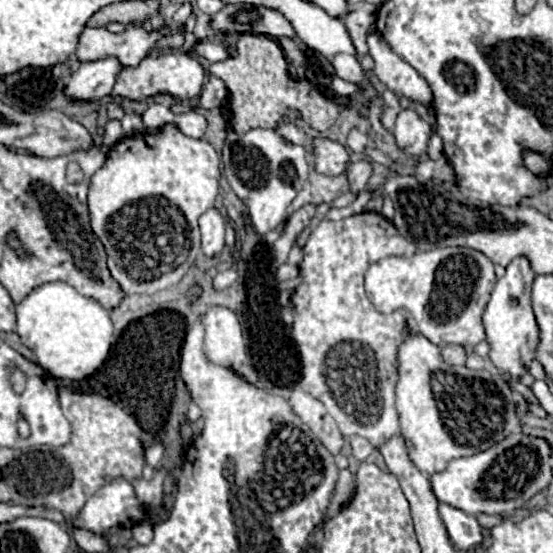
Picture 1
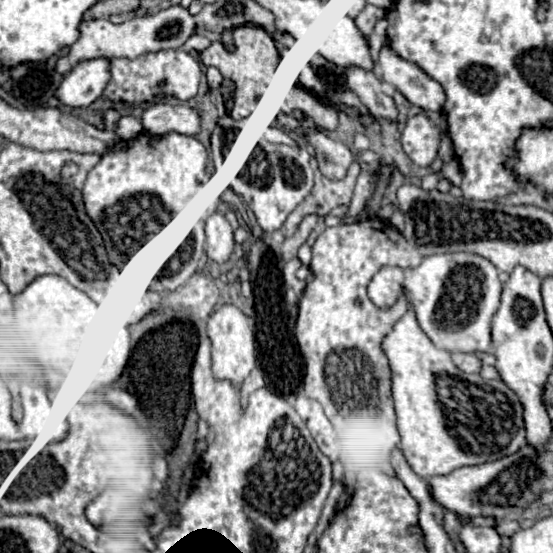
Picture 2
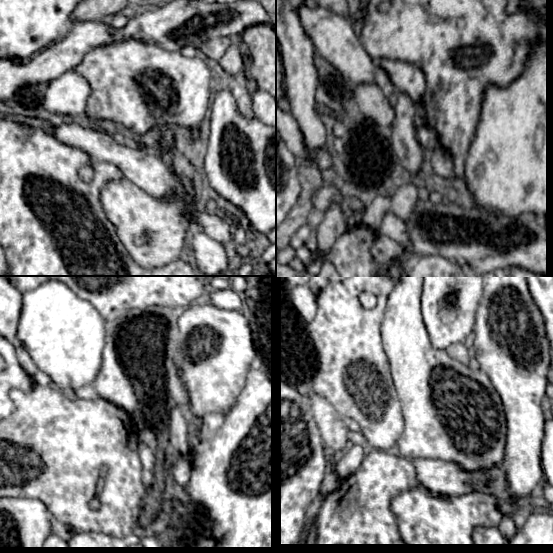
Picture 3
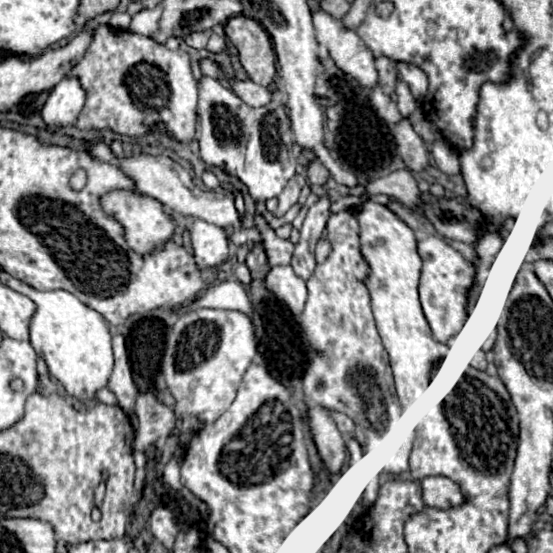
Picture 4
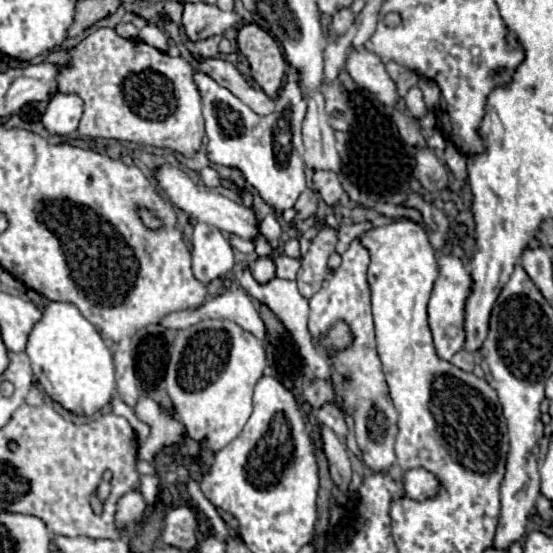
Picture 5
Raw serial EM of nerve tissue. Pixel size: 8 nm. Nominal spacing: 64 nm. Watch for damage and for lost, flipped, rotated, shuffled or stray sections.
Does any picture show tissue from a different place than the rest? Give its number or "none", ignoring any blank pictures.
none

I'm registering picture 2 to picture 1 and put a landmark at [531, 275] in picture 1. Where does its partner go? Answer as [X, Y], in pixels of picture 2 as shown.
[539, 280]

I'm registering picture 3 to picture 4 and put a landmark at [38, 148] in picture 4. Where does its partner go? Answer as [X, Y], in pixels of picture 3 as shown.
[43, 138]

